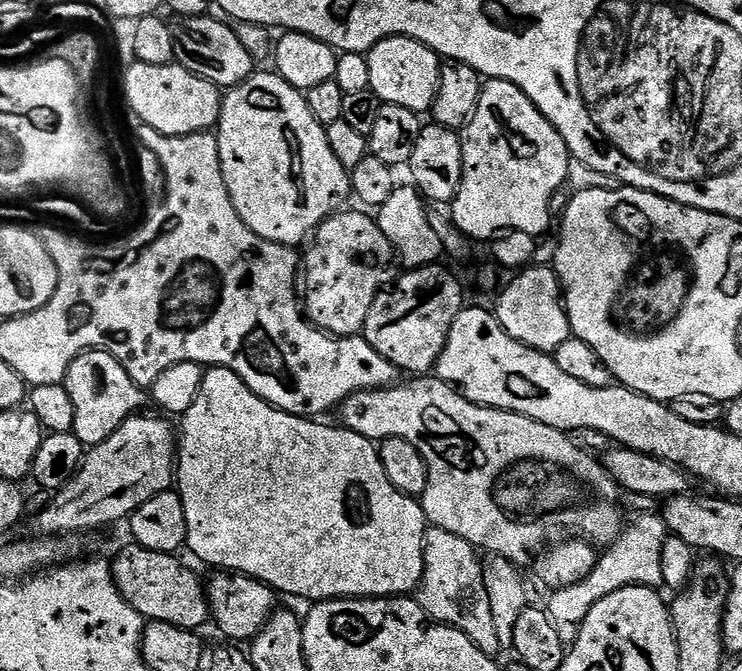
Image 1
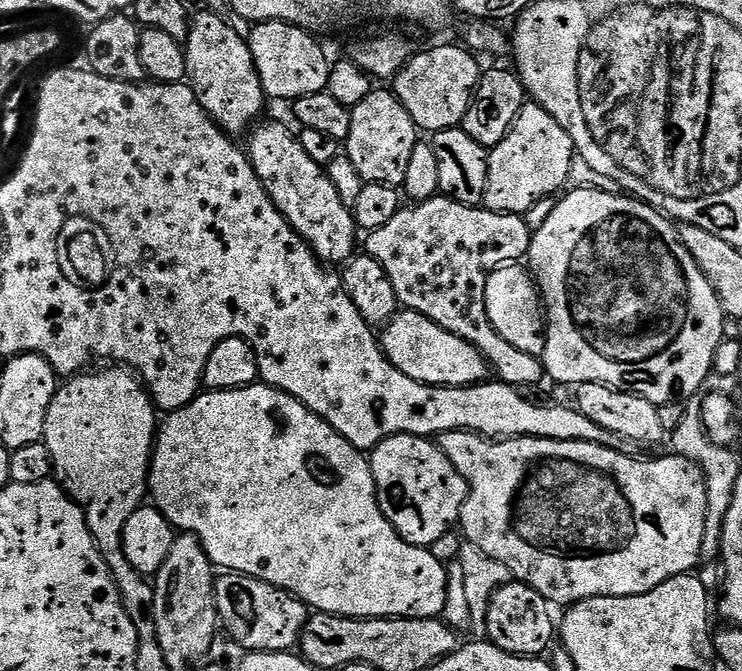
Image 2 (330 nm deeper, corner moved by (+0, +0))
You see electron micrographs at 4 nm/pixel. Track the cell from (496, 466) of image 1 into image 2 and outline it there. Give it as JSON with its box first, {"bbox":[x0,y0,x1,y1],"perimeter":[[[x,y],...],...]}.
{"bbox":[438,432,706,606],"perimeter":[[[443,432],[438,437],[438,443],[441,450],[446,454],[446,458],[450,458],[450,462],[458,470],[458,474],[462,474],[462,478],[468,484],[468,497],[460,511],[459,531],[464,531],[463,539],[467,543],[478,546],[478,550],[483,550],[485,554],[490,554],[490,558],[495,558],[497,562],[502,562],[502,566],[506,566],[506,570],[510,570],[513,581],[521,584],[528,584],[534,590],[538,590],[538,594],[542,594],[542,598],[546,598],[548,603],[553,606],[571,606],[580,600],[589,600],[590,598],[598,598],[599,596],[641,596],[650,590],[654,590],[654,586],[662,586],[662,582],[666,582],[675,576],[682,576],[693,571],[695,564],[701,563],[700,551],[702,550],[702,534],[706,530],[706,482],[702,470],[694,462],[690,462],[685,456],[677,456],[669,454],[669,456],[660,456],[657,460],[635,460],[632,454],[628,452],[617,452],[615,448],[607,448],[601,444],[594,442],[582,442],[581,440],[551,440],[550,438],[538,438],[537,436],[515,436],[512,440],[489,440],[487,436],[478,436],[475,432]]]}

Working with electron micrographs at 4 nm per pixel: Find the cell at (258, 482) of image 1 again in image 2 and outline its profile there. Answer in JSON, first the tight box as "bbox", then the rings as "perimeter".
{"bbox":[148,382,448,620],"perimeter":[[[257,382],[246,386],[245,388],[235,388],[234,390],[222,390],[214,392],[211,390],[205,391],[203,394],[197,395],[195,400],[192,400],[184,408],[180,408],[177,412],[169,412],[163,417],[162,423],[159,425],[156,433],[156,442],[152,450],[152,469],[148,472],[148,491],[150,493],[151,503],[156,509],[163,514],[172,523],[173,528],[181,533],[189,536],[197,536],[202,542],[202,546],[206,550],[206,554],[212,559],[213,565],[217,569],[227,570],[229,572],[240,572],[243,576],[253,576],[262,582],[270,582],[275,588],[286,590],[290,594],[294,594],[298,599],[304,601],[309,609],[316,612],[325,612],[331,616],[349,616],[355,620],[435,620],[443,613],[446,606],[446,586],[448,585],[448,569],[445,561],[440,561],[435,556],[435,551],[419,548],[410,542],[406,542],[394,530],[394,526],[382,514],[380,503],[376,497],[376,483],[374,482],[374,474],[369,457],[365,455],[361,449],[354,447],[350,442],[346,442],[346,438],[342,434],[338,434],[334,429],[323,420],[318,414],[314,414],[302,402],[298,402],[290,394],[286,394],[277,388],[271,388],[269,384]]]}

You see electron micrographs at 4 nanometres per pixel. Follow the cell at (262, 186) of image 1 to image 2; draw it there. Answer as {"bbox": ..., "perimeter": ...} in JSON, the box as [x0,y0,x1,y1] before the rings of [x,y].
{"bbox":[184,10,266,138],"perimeter":[[[211,10],[203,11],[191,17],[188,38],[184,44],[188,71],[186,83],[194,90],[209,118],[222,131],[236,138],[239,132],[247,133],[261,119],[260,111],[266,103],[264,87],[258,78],[247,40],[238,38],[238,34],[226,26],[221,16],[216,16]]]}

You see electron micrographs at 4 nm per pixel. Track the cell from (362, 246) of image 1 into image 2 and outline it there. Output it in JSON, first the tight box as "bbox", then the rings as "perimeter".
{"bbox":[246,123,358,266],"perimeter":[[[264,123],[251,129],[246,151],[266,194],[321,262],[328,266],[347,264],[358,248],[358,229],[351,207],[338,198],[338,190],[334,190],[326,169],[302,150],[295,131],[291,132],[284,124]]]}

